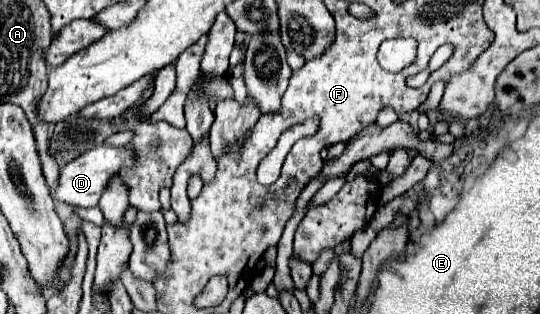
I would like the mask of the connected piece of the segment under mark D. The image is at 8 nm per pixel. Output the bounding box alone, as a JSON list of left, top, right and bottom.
[51,144,137,206]

